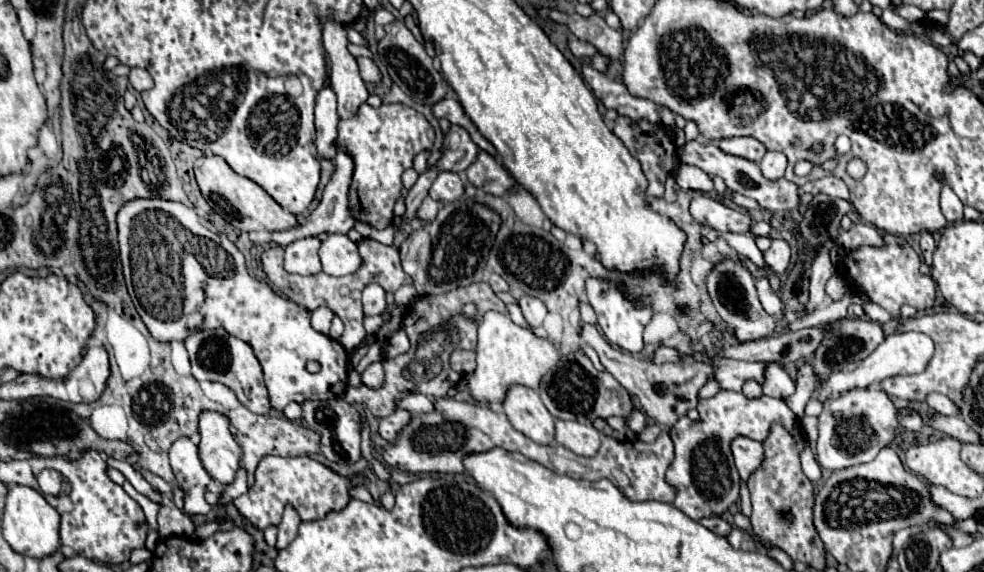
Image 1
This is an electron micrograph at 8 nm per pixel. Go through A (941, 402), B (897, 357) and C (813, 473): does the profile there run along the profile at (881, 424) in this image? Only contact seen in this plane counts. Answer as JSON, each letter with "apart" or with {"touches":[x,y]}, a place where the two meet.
{"A":"apart","B":{"touches":[849,389]},"C":{"touches":[818,462]}}

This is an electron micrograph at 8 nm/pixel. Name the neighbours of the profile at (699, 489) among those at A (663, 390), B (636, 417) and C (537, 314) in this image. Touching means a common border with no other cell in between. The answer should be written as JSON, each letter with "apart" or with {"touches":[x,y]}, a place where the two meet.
{"A":{"touches":[677,421]},"B":"apart","C":"apart"}

